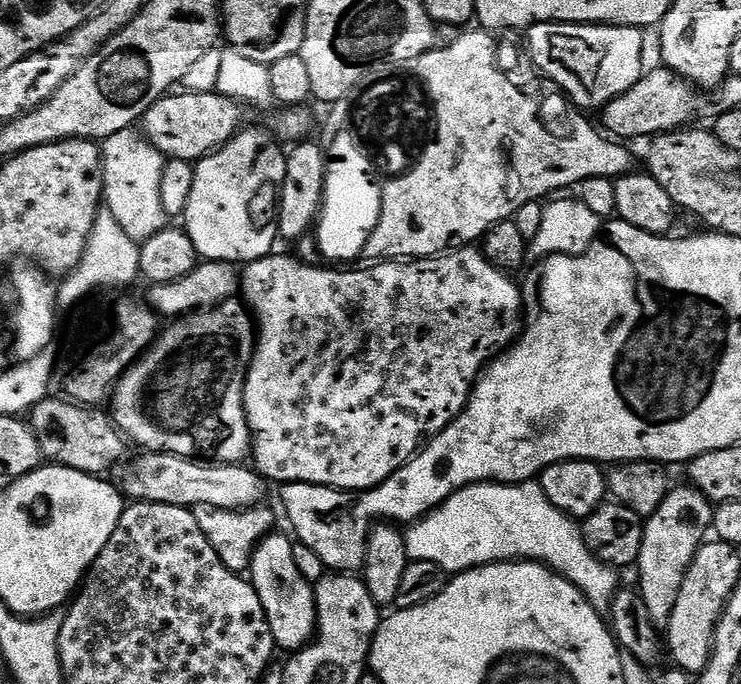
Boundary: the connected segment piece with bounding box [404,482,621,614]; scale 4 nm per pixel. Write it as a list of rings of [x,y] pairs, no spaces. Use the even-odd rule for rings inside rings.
[[[485,482],[472,484],[469,488],[460,488],[439,508],[415,521],[407,529],[404,541],[409,561],[429,560],[442,566],[449,574],[466,572],[470,568],[479,568],[482,564],[519,559],[535,560],[537,564],[544,564],[562,578],[569,580],[601,614],[607,613],[612,599],[621,587],[620,580],[616,577],[619,576],[617,569],[606,566],[601,560],[594,558],[594,554],[590,554],[581,525],[571,516],[562,514],[562,510],[558,510],[558,506],[554,506],[554,502],[546,498],[546,494],[536,482],[526,484]]]

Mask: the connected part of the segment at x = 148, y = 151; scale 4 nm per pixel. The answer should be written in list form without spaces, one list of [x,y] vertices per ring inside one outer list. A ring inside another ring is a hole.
[[[129,130],[111,136],[102,144],[102,175],[104,177],[104,199],[107,211],[118,218],[118,222],[130,234],[130,238],[137,242],[148,240],[158,230],[162,230],[169,223],[170,217],[162,210],[162,170],[166,157],[150,143],[139,131]]]

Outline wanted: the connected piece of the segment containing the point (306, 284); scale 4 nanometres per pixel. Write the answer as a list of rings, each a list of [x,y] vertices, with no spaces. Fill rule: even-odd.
[[[476,246],[452,250],[435,256],[433,260],[376,262],[368,266],[372,268],[364,268],[361,272],[335,272],[332,269],[335,267],[326,267],[330,268],[315,268],[292,256],[273,254],[252,261],[240,276],[240,292],[254,313],[258,329],[256,353],[252,355],[252,365],[248,367],[248,377],[244,383],[244,413],[253,435],[250,456],[256,459],[255,471],[265,481],[277,480],[280,486],[320,484],[323,488],[339,488],[359,494],[377,488],[390,479],[397,468],[419,453],[426,438],[437,436],[464,413],[472,386],[480,379],[486,365],[516,343],[522,331],[520,315],[524,312],[524,300],[520,297],[519,286],[512,281],[515,279],[509,273],[495,268]]]

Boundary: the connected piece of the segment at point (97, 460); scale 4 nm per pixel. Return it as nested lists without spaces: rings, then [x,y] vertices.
[[[49,398],[38,402],[32,407],[30,413],[30,423],[40,443],[43,459],[52,464],[60,464],[63,468],[73,468],[79,472],[86,472],[89,476],[103,477],[105,474],[108,474],[104,472],[110,471],[124,456],[126,440],[120,429],[112,423],[107,411],[96,412],[100,410],[93,410],[88,406],[74,404],[67,398],[59,399]]]

